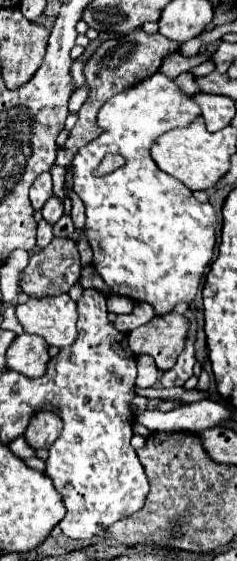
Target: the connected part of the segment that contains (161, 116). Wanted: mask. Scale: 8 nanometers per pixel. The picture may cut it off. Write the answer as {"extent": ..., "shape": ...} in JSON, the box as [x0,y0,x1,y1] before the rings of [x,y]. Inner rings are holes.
{"extent":[74,72,216,314],"shape":[[[162,72],[142,80],[140,84],[110,98],[98,112],[98,126],[102,134],[78,150],[74,156],[74,192],[82,198],[86,206],[86,236],[94,250],[94,268],[110,286],[110,294],[128,296],[136,302],[148,302],[154,306],[156,314],[168,314],[180,302],[190,304],[198,292],[200,280],[206,266],[212,262],[216,234],[216,212],[210,204],[202,204],[192,196],[192,190],[178,182],[174,176],[162,172],[150,156],[152,144],[164,132],[172,128],[182,128],[200,116],[198,106],[190,96],[178,92],[174,80],[166,78]],[[106,154],[124,156],[126,164],[116,168],[106,176],[94,176]]]}

